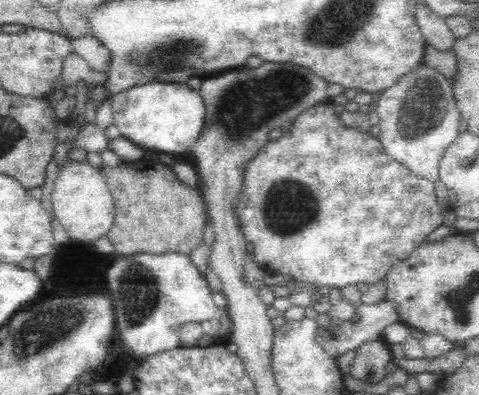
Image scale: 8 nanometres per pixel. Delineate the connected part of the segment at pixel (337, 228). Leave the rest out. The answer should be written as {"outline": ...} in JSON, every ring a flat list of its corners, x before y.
{"outline":[[329,101,318,103,304,110,302,114,296,116,288,132,284,132,281,138,269,141,263,148,260,148,258,154,247,162,243,170,241,189,233,207,245,241,250,242,254,248,252,255,255,261,267,272,288,274,299,282,316,287,341,289,360,283,374,285,385,278,392,266,404,260,416,247,422,245,433,230,442,226,444,222,442,212,445,207,437,200,434,182,412,174,401,162,386,154,378,137,374,137,370,132,362,133,346,126,332,107,333,103]]}

